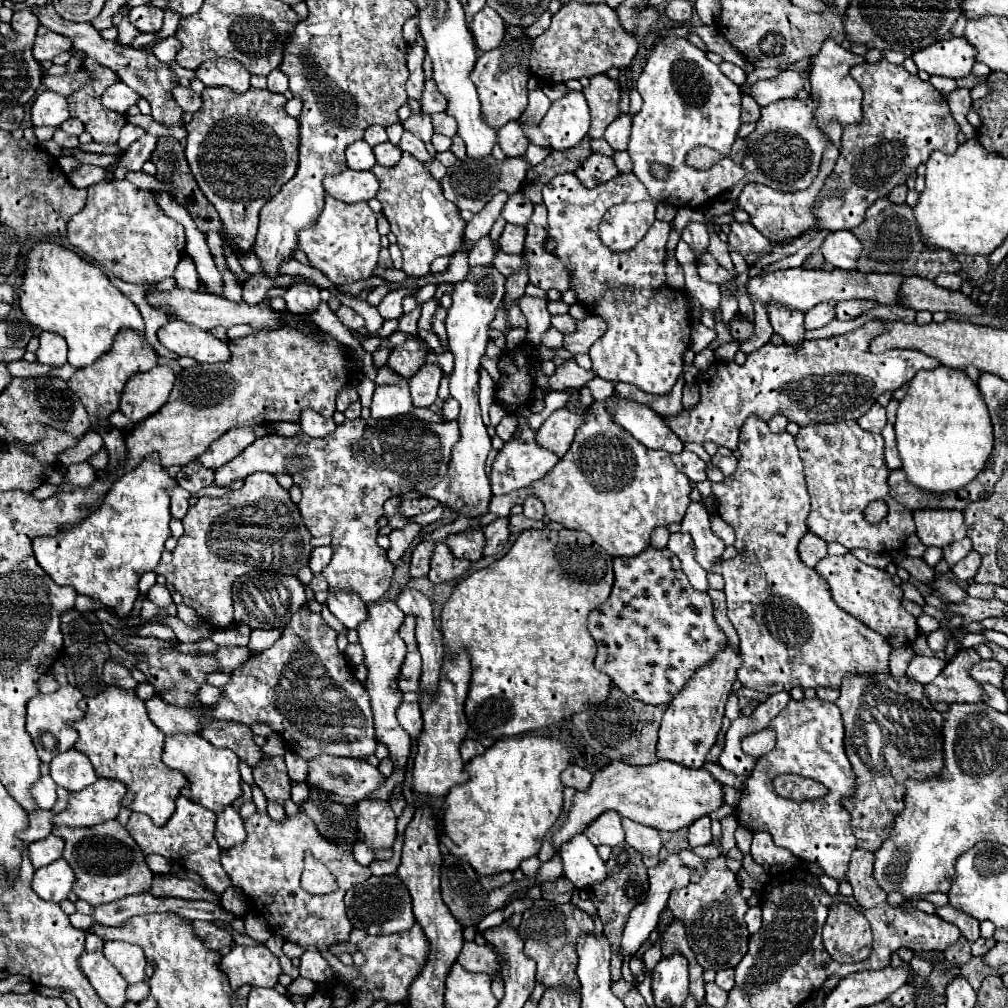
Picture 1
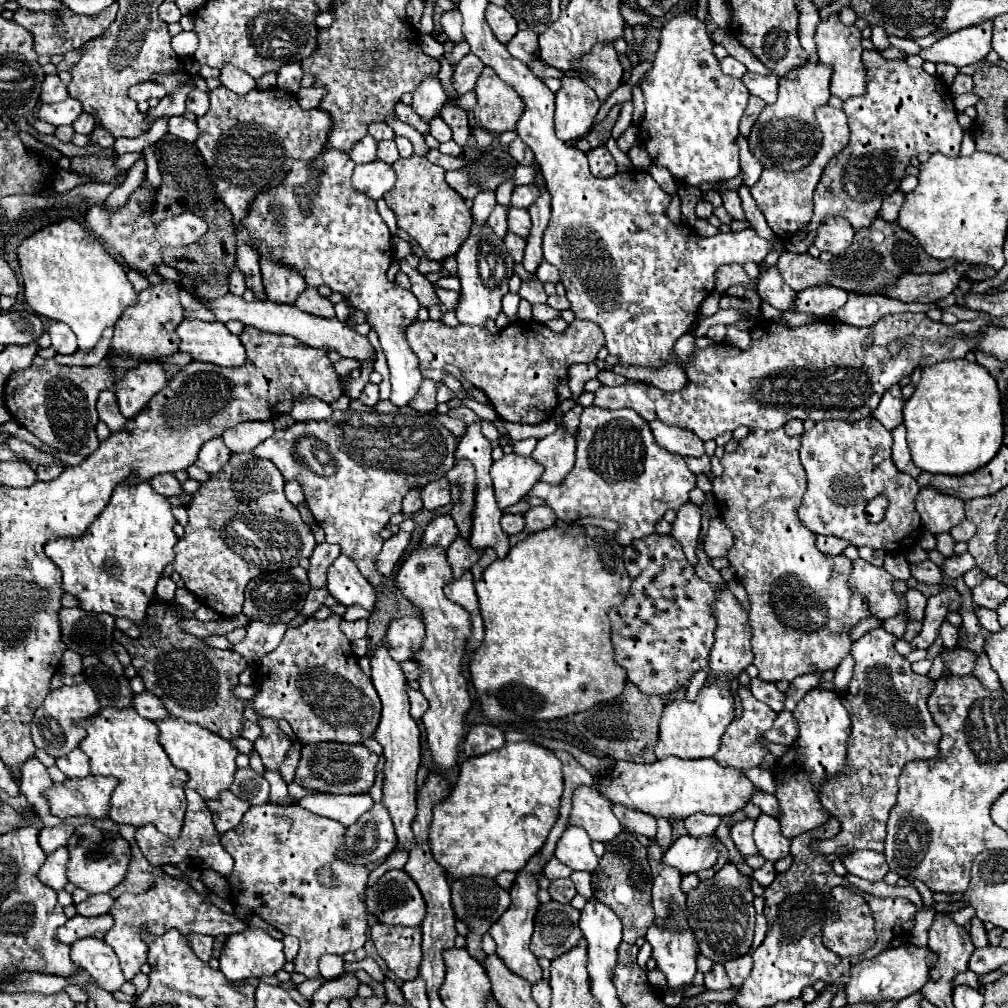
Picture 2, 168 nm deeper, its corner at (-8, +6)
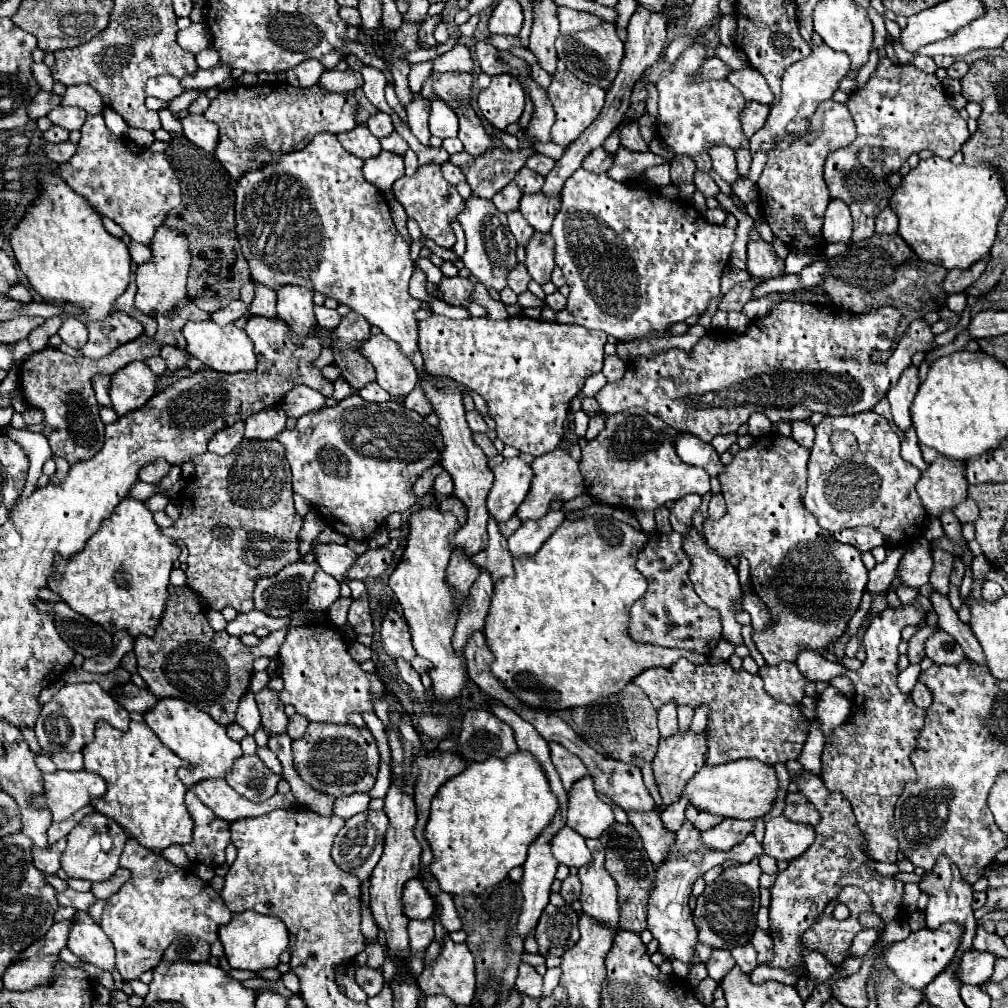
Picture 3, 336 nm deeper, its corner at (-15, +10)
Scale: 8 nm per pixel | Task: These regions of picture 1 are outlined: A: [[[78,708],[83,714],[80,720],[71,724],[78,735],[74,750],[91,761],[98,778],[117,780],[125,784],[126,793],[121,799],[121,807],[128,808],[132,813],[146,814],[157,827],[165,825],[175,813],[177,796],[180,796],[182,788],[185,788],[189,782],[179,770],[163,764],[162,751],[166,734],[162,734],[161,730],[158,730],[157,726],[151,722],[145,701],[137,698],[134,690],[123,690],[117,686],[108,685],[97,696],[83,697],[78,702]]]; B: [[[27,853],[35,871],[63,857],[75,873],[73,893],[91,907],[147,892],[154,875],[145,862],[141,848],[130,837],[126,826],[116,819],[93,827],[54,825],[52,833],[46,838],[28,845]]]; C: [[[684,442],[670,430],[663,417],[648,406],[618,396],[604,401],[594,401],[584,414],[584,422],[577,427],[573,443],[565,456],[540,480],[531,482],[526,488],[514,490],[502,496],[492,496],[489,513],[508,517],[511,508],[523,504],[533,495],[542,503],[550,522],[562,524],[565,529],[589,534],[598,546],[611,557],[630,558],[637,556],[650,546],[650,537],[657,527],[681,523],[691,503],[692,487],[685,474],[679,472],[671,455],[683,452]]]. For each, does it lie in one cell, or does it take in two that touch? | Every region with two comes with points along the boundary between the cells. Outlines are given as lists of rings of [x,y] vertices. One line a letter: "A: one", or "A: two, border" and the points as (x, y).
A: one
B: two, border (51, 833), (58, 835), (63, 841), (62, 856)
C: two, border (604, 400), (616, 423), (647, 447), (664, 449), (670, 455)

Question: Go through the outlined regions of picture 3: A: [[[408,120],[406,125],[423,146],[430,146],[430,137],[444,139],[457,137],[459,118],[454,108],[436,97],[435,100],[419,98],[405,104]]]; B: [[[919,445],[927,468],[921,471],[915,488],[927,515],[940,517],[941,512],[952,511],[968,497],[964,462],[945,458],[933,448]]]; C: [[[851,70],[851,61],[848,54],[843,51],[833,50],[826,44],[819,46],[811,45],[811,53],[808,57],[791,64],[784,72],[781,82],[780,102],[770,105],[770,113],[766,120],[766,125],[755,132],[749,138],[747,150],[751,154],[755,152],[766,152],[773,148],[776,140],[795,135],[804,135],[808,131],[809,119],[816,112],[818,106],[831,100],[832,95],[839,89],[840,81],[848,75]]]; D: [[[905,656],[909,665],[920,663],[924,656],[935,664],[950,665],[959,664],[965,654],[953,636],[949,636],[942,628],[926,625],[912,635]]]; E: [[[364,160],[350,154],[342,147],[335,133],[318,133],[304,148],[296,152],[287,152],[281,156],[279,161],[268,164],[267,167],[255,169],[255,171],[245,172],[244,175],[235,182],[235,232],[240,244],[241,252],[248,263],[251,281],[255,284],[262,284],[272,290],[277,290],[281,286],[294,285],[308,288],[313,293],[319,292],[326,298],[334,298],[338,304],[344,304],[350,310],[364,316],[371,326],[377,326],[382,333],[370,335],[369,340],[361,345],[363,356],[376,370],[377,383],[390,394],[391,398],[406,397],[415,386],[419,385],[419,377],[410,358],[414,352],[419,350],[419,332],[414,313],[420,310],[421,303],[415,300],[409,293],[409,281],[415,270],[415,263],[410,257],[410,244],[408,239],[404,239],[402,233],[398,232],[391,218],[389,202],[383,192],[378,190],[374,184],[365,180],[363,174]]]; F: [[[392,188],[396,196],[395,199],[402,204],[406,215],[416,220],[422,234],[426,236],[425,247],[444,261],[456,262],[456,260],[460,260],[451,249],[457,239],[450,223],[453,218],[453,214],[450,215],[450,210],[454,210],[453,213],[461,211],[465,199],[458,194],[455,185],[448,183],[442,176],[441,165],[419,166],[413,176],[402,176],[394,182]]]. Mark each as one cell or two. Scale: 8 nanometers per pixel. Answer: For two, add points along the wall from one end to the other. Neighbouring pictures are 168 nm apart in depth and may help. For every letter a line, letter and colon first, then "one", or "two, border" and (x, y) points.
A: two, border (430, 101), (427, 125), (431, 135)
B: one
C: one
D: two, border (937, 627), (924, 641), (925, 655)
E: two, border (382, 333), (387, 335), (409, 359)
F: two, border (426, 239), (429, 237), (438, 245), (450, 249)

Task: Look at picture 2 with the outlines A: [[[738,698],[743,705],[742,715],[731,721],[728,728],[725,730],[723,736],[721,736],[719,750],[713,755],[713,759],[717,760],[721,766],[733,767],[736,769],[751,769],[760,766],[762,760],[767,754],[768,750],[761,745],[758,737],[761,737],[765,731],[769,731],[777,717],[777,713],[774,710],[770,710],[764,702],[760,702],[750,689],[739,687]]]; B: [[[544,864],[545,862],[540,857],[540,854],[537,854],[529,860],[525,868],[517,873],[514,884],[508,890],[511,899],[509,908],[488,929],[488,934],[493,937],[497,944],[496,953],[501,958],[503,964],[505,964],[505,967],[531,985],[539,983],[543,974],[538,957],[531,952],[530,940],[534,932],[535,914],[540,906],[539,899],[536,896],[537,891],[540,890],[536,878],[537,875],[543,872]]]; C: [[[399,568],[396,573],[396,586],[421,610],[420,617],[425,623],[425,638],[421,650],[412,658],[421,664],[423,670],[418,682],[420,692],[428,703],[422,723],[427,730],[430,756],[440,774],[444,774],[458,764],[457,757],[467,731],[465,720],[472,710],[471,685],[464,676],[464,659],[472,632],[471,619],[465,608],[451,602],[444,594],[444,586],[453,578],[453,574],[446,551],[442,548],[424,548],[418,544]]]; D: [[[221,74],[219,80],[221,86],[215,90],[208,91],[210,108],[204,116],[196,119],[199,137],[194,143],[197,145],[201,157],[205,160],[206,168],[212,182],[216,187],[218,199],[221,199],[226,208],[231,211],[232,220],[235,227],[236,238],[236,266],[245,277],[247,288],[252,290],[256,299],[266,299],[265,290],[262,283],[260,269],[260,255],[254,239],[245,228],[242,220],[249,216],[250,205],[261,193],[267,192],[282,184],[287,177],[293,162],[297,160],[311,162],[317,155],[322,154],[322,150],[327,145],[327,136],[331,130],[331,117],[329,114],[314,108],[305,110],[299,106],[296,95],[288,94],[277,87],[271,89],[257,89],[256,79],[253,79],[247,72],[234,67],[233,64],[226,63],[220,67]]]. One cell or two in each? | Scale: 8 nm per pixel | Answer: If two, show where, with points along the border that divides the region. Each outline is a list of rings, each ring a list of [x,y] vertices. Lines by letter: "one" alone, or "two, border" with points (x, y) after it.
A: one
B: one
C: one
D: two, border (222, 85), (236, 93), (242, 94), (255, 88)

